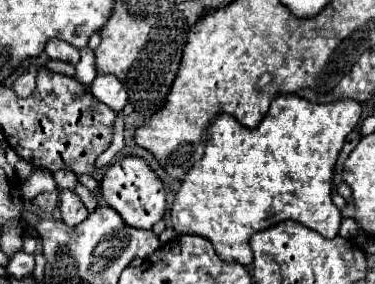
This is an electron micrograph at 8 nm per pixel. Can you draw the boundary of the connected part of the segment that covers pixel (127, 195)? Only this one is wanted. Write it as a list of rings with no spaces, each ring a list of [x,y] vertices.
[[[127,155],[117,159],[101,181],[101,195],[109,207],[113,207],[125,223],[137,229],[151,229],[165,213],[165,187],[159,175],[149,167],[143,157]]]

